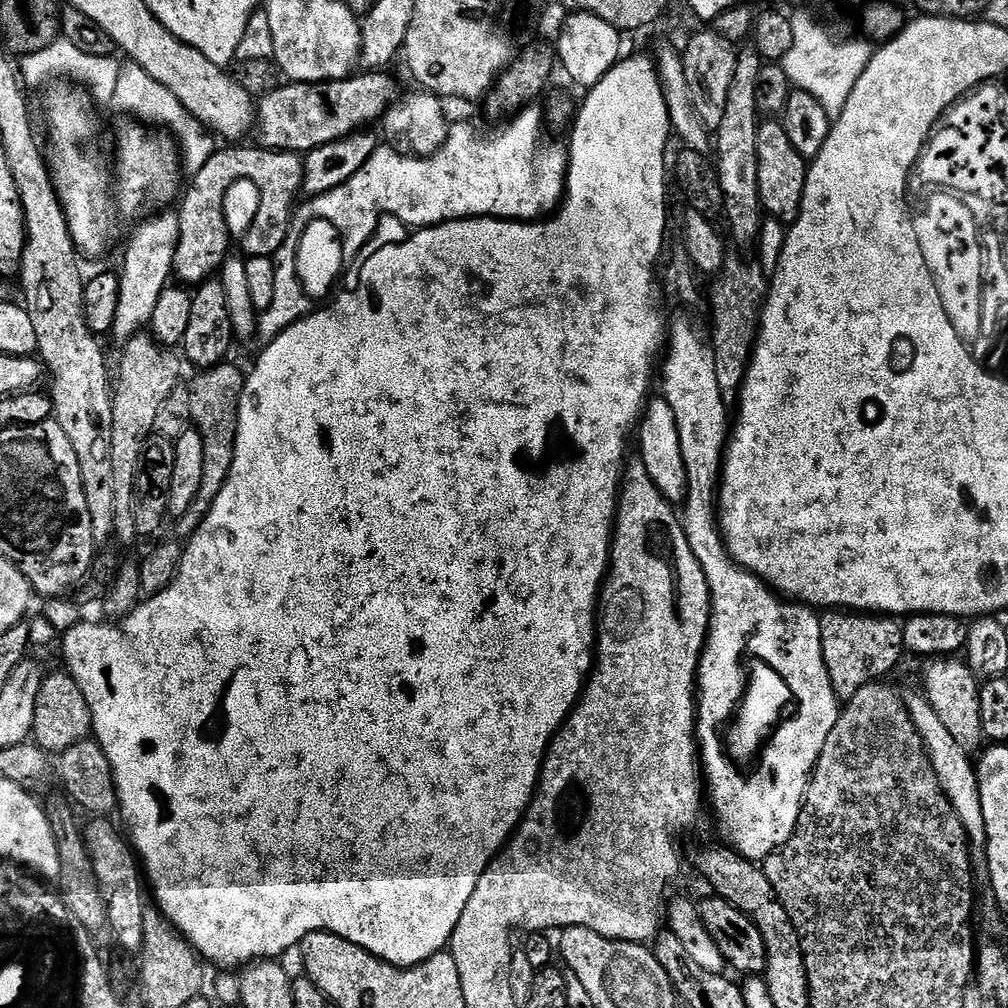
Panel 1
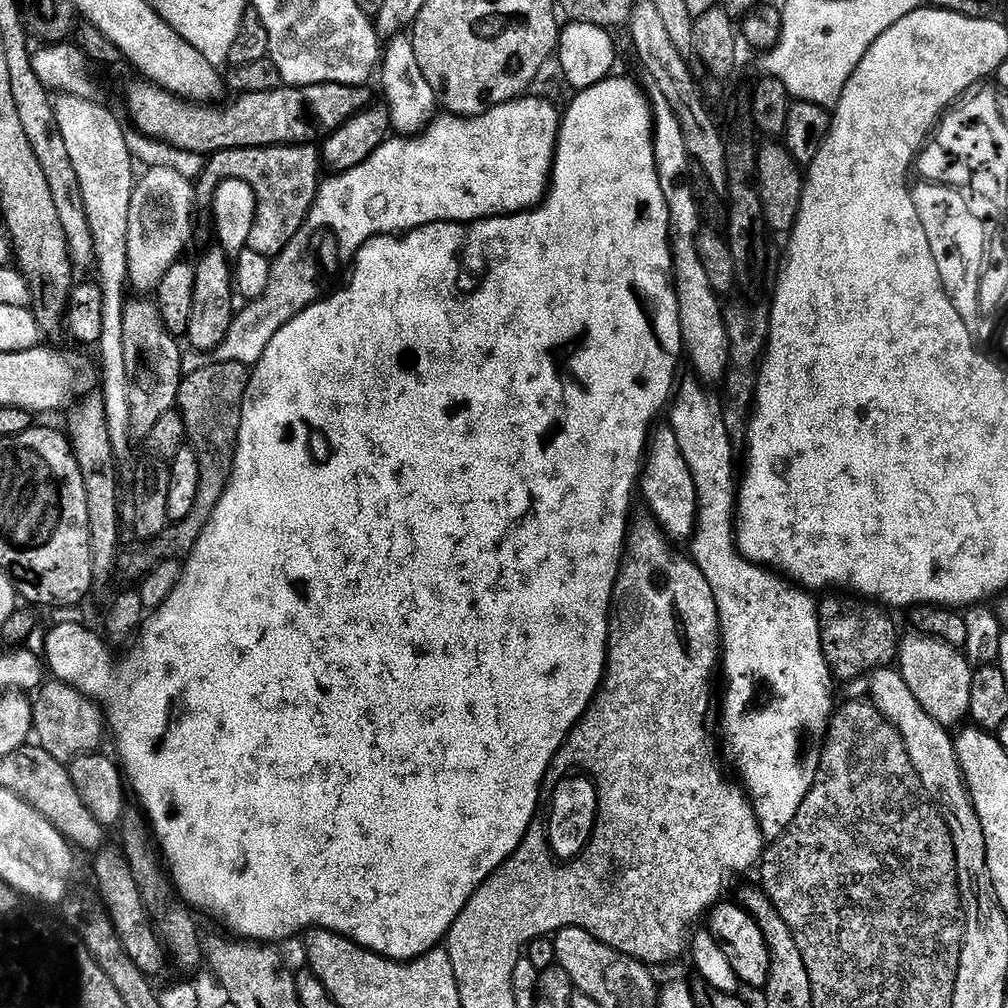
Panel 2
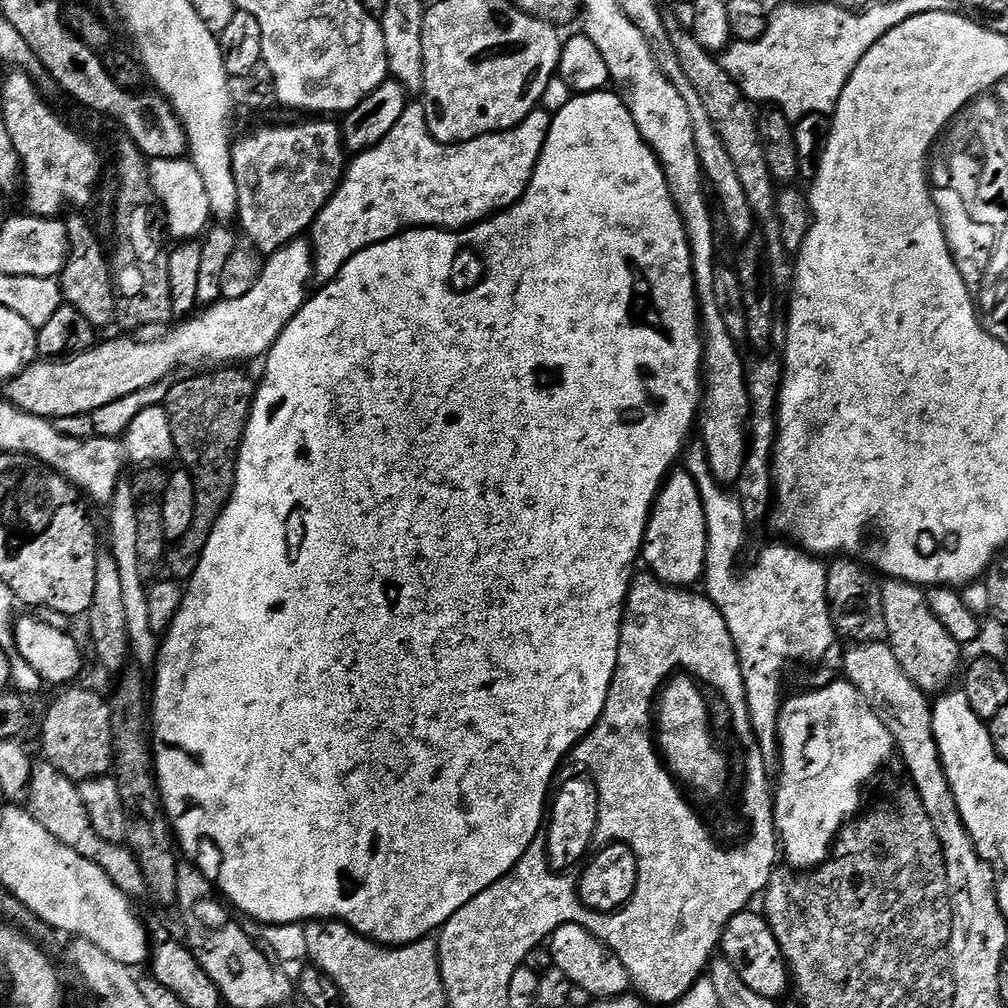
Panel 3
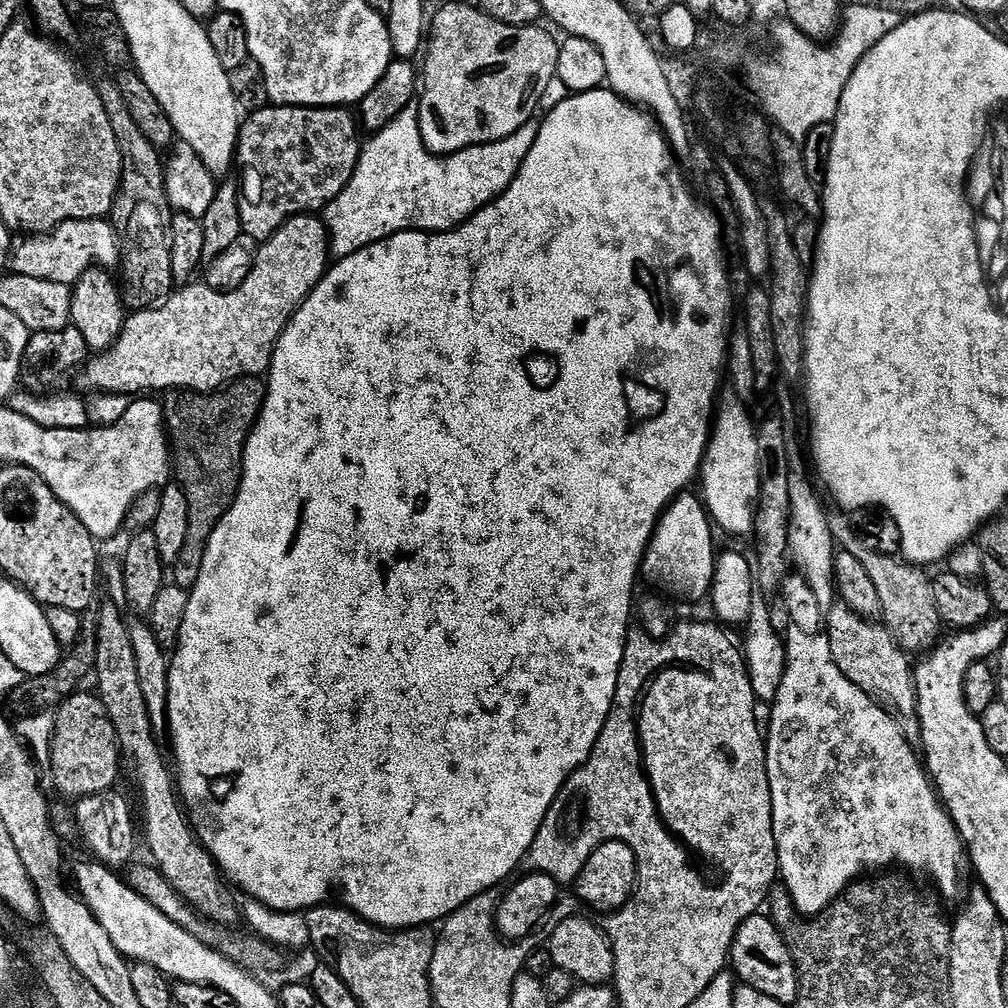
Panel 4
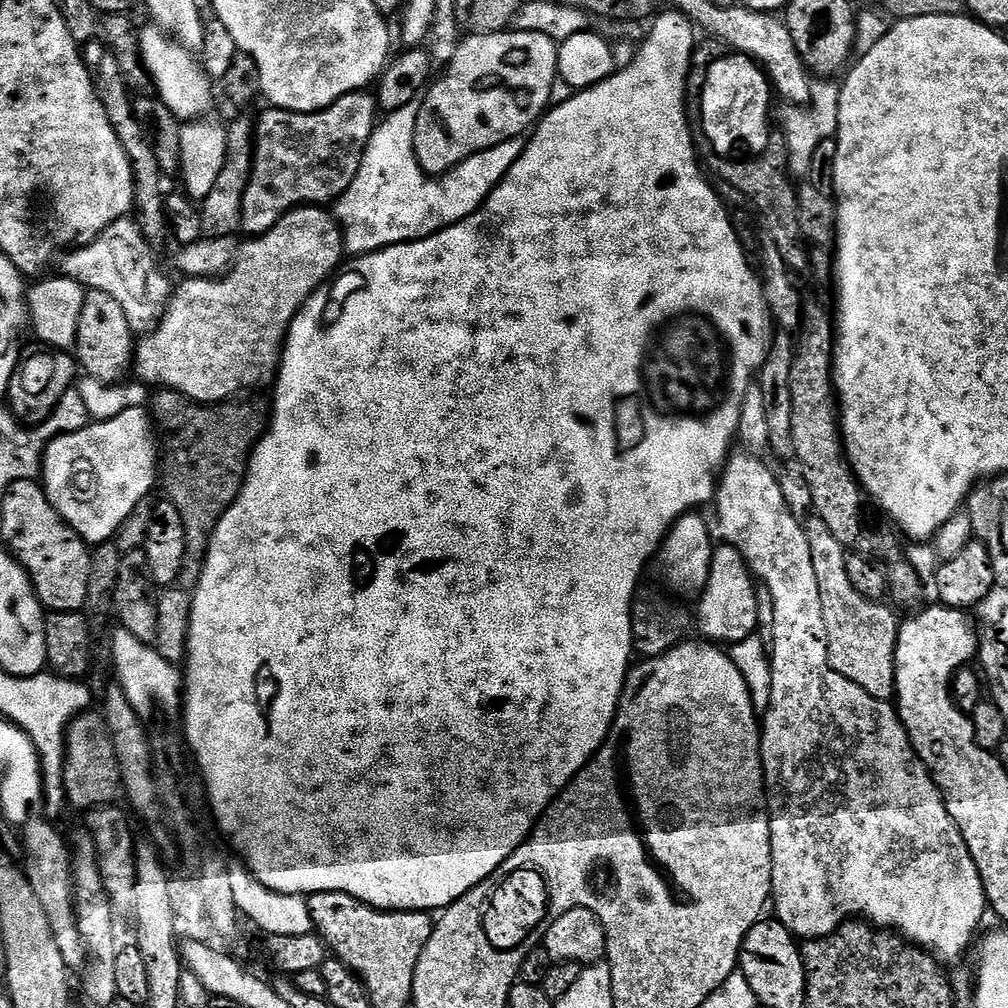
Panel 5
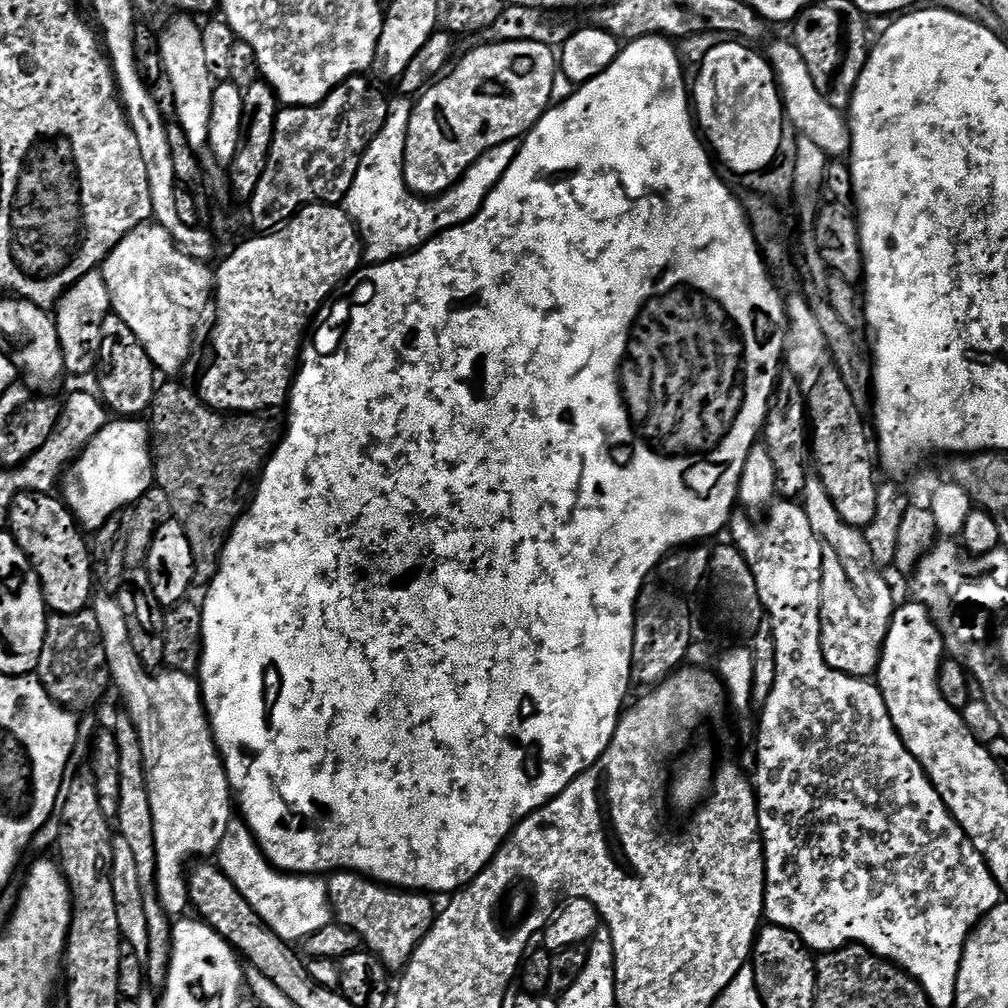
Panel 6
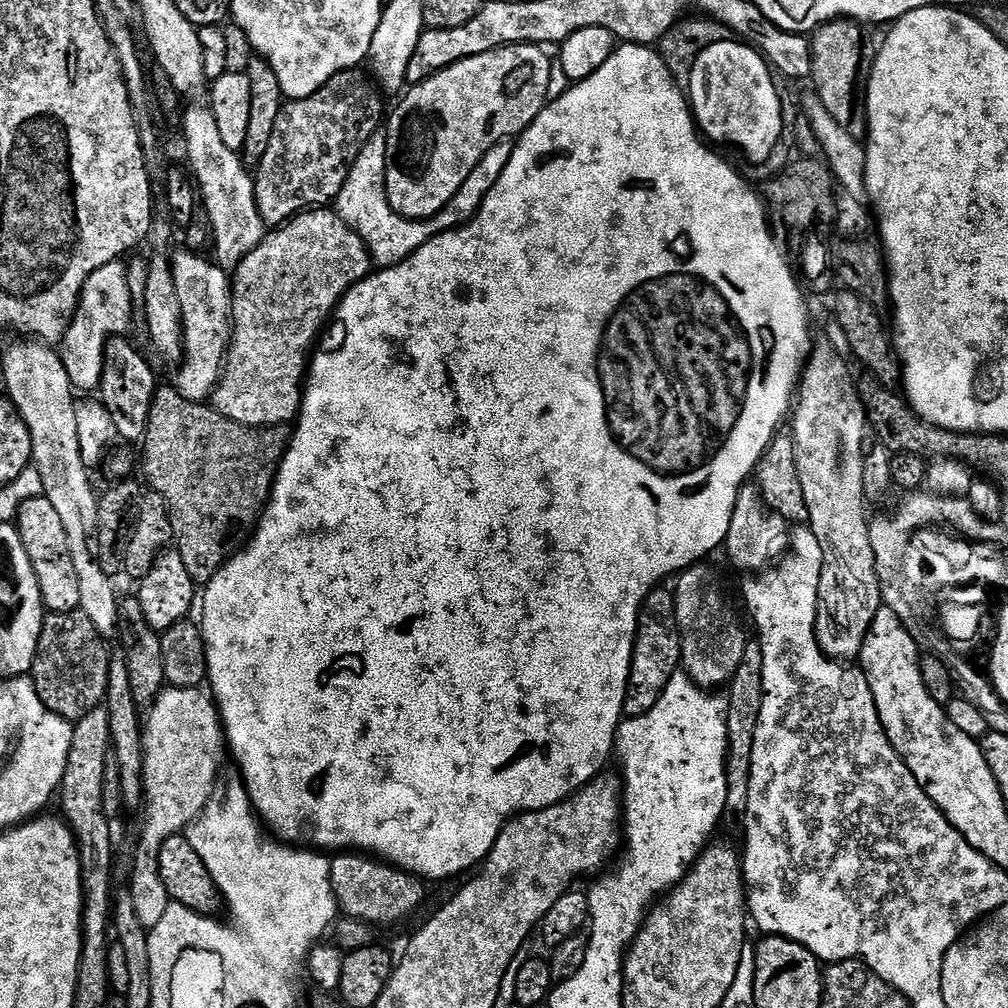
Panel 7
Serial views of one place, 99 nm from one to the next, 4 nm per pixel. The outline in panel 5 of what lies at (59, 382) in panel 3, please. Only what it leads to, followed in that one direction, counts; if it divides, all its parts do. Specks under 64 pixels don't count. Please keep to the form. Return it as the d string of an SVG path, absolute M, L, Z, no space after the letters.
M320 206L293 208L276 223L271 235L280 236L281 242L288 249L283 252L276 240L249 239L241 243L236 263L219 279L188 280L181 288L179 285L173 291L172 299L164 309L159 324L141 339L145 339L141 344L139 341L135 345L134 376L137 381L148 386L160 384L156 386L180 392L183 396L197 400L199 404L227 402L237 393L247 393L244 392L247 388L264 388L267 384L269 387L275 381L280 357L284 354L284 341L288 339L292 320L304 307L305 302L320 289L320 285L337 271L346 253L344 234L336 222L335 215Z

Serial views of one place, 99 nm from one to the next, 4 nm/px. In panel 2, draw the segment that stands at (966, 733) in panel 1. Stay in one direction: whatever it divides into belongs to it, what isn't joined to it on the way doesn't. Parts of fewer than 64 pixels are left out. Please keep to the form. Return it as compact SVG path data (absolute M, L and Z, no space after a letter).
M922 630L910 632L901 637L898 644L898 670L903 675L903 680L909 686L919 704L936 722L944 728L953 729L954 725L969 717L971 706L971 690L974 668L968 661L967 655L952 644L934 637Z

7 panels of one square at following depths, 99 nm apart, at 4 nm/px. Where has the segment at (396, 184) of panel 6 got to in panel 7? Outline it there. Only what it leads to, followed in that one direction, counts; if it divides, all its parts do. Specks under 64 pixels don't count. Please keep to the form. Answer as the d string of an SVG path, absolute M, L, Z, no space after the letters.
M377 134L361 150L360 157L357 158L352 167L352 173L348 176L346 186L334 202L335 211L339 212L341 218L364 239L364 244L371 252L373 261L380 268L392 268L396 264L401 264L403 260L411 258L419 248L437 234L450 232L474 219L484 199L502 178L502 170L506 170L506 162L510 162L513 147L512 140L504 140L498 146L494 146L486 154L486 158L482 158L474 174L470 174L460 193L437 216L430 220L408 220L395 212L388 201L386 186L388 142L383 135Z

